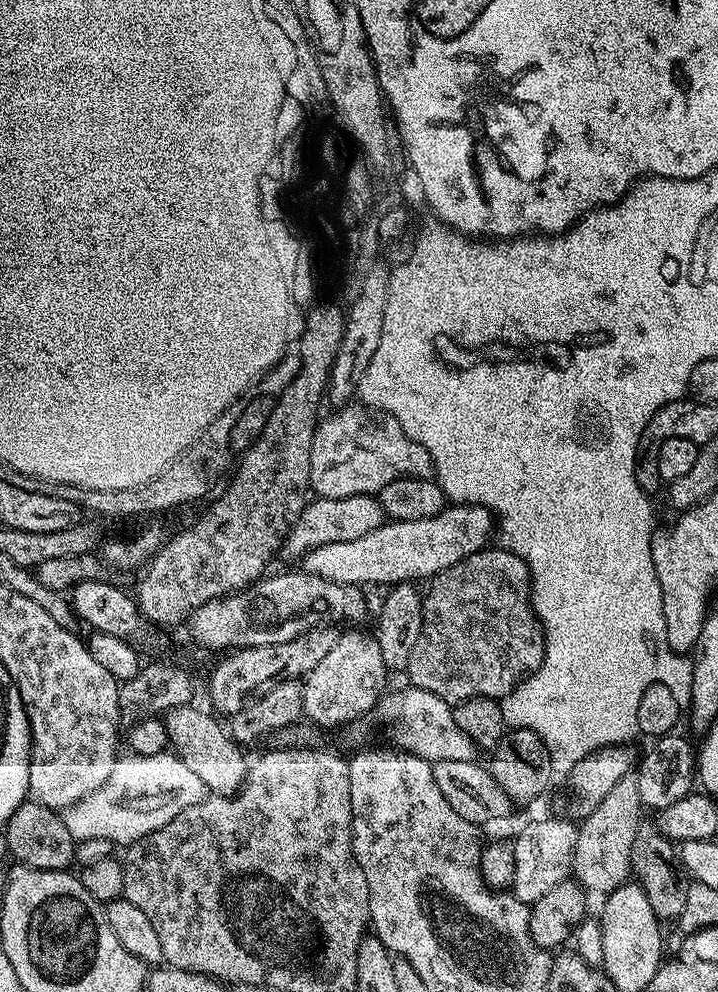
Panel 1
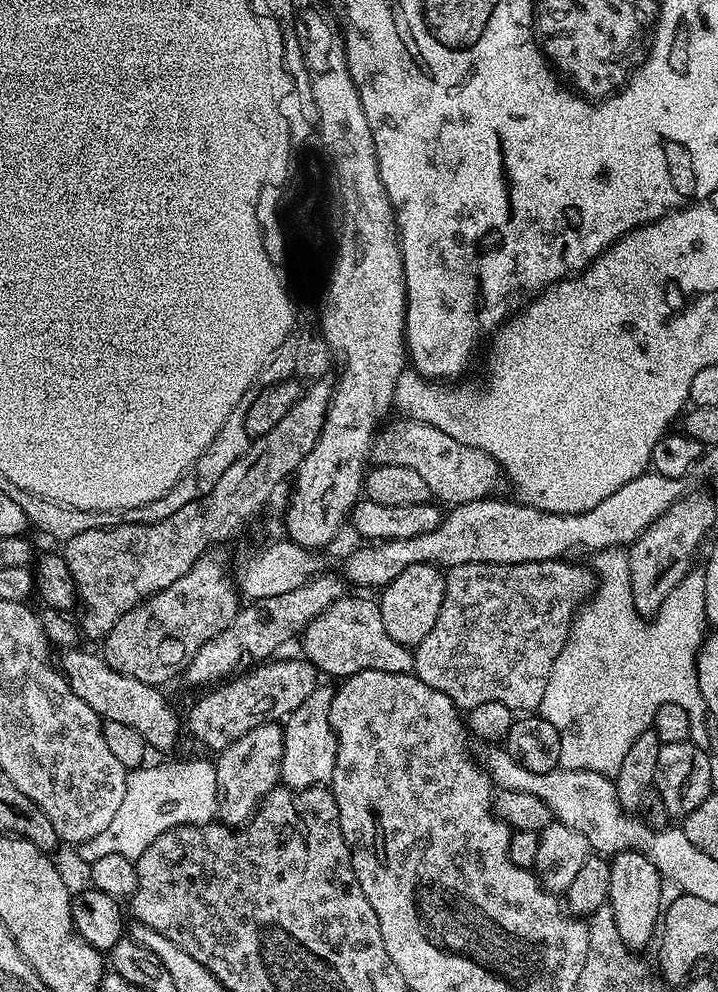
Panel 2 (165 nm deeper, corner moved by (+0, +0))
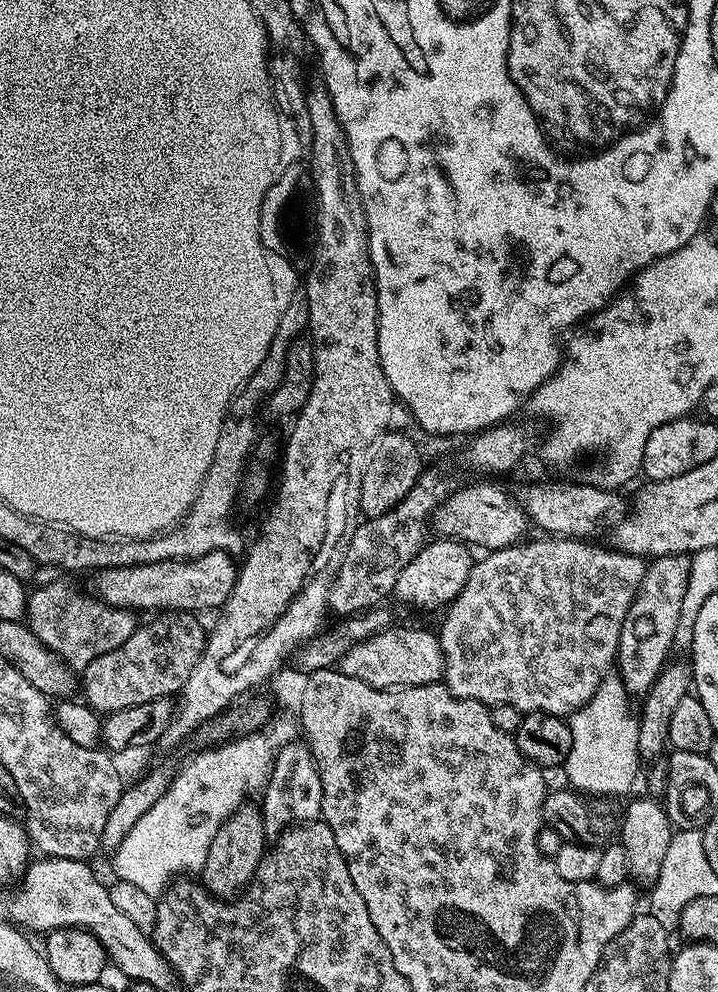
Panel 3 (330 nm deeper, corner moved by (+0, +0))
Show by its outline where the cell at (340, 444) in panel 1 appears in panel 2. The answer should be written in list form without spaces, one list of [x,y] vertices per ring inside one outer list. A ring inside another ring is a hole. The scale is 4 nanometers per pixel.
[[[399,418],[393,424],[385,423],[372,441],[371,459],[376,464],[410,466],[430,486],[433,497],[448,506],[487,500],[502,481],[502,469],[488,454],[460,444],[450,434],[442,434],[426,422]]]

